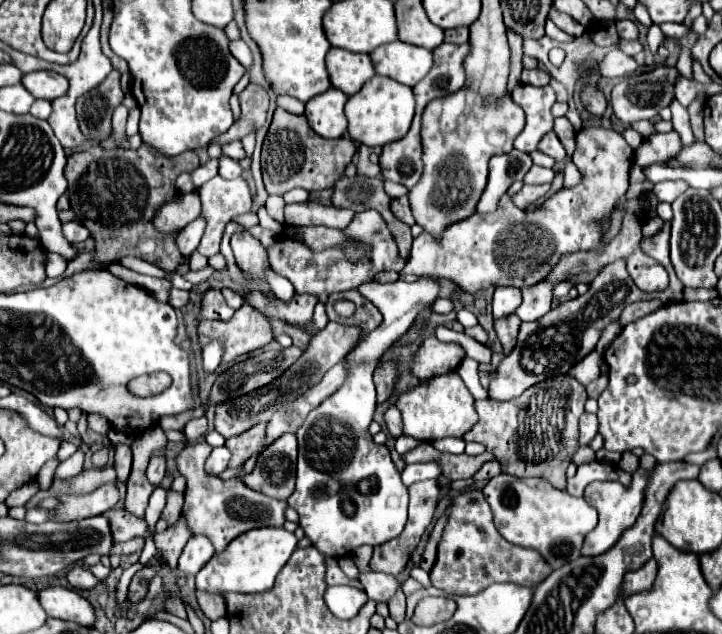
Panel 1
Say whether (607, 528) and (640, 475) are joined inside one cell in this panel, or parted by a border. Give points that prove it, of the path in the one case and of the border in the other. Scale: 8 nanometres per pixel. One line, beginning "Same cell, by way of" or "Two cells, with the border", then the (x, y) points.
Same cell, by way of (618, 512)

